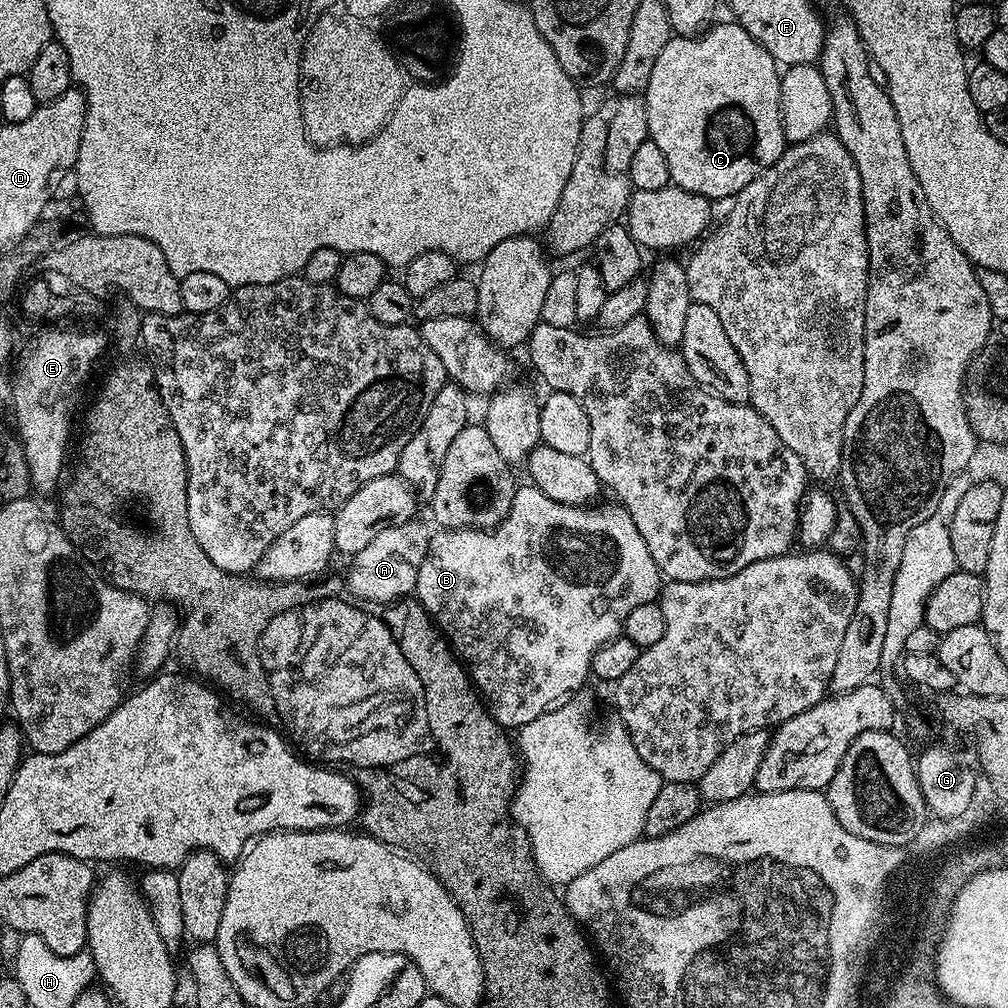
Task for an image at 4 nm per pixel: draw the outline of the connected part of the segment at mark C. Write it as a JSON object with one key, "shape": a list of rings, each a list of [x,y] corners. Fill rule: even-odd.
{"shape":[[[735,22],[720,23],[713,23],[712,27],[702,36],[673,35],[672,39],[666,42],[666,46],[662,46],[662,54],[658,54],[658,62],[654,62],[654,71],[650,73],[650,82],[642,93],[648,119],[648,135],[658,146],[658,150],[662,150],[662,154],[666,154],[666,166],[670,166],[671,183],[687,192],[702,194],[707,200],[713,202],[724,199],[727,201],[729,198],[735,197],[736,193],[741,192],[755,176],[765,172],[783,154],[786,147],[782,118],[780,117],[781,69],[778,67],[776,59],[754,38],[750,38],[750,34],[746,34],[742,25]]]}

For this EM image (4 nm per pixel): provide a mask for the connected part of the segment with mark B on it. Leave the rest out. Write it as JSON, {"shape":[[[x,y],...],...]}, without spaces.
{"shape":[[[535,486],[517,487],[510,514],[495,528],[446,528],[431,533],[428,542],[428,553],[418,570],[415,599],[428,611],[436,621],[437,628],[444,634],[453,652],[462,661],[477,693],[482,697],[488,713],[500,723],[505,730],[518,730],[543,712],[557,707],[565,698],[581,691],[585,687],[584,679],[589,679],[592,659],[602,645],[615,640],[624,631],[626,617],[630,610],[637,606],[653,603],[659,597],[662,587],[660,568],[650,558],[650,550],[646,550],[646,542],[642,542],[642,534],[638,534],[638,526],[634,526],[634,518],[619,503],[597,506],[581,506],[579,504],[563,504],[554,502],[554,498],[546,498],[542,490]]]}

